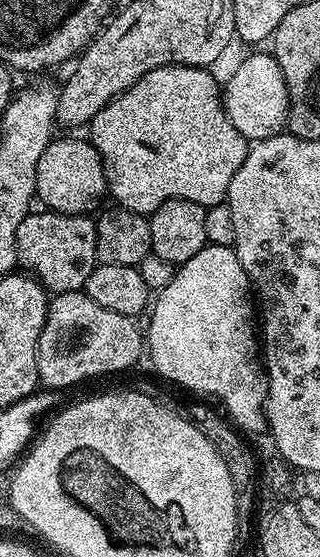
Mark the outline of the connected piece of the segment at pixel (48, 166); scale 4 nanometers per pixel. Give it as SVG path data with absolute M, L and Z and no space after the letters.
M51 139L49 146L40 154L40 162L34 171L34 190L37 199L43 200L51 212L63 212L69 216L85 216L107 195L106 175L100 154L89 139Z

